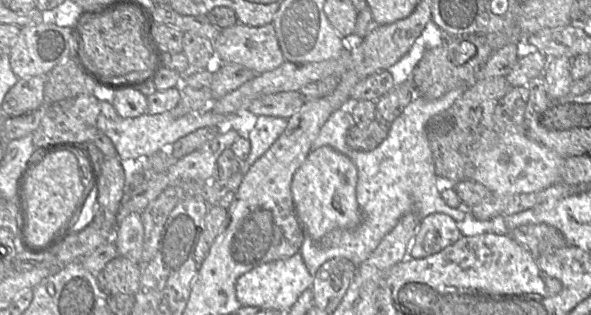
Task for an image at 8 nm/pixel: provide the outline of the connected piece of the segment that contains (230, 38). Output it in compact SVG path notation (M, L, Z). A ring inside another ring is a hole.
M237 23L221 29L214 41L216 58L222 63L235 63L252 70L256 75L271 71L282 65L286 60L282 54L273 24L251 27Z

